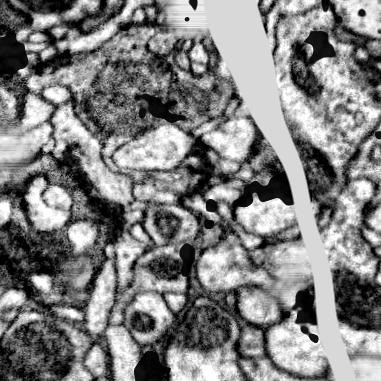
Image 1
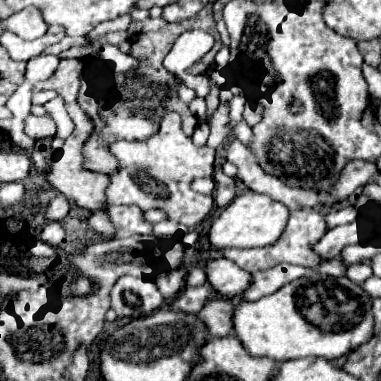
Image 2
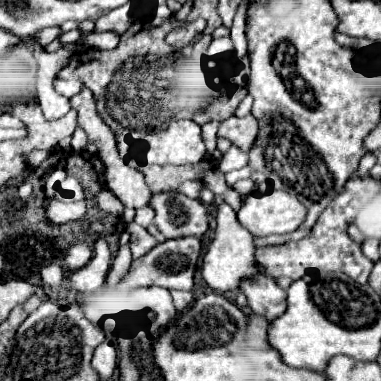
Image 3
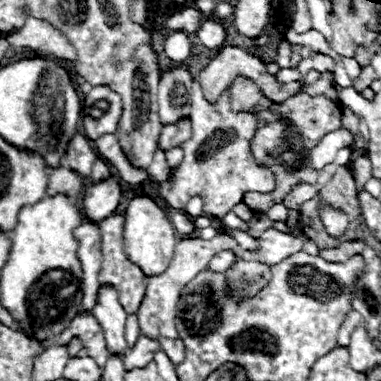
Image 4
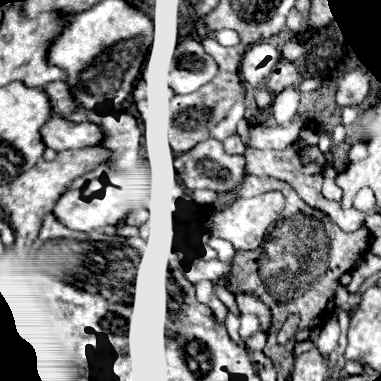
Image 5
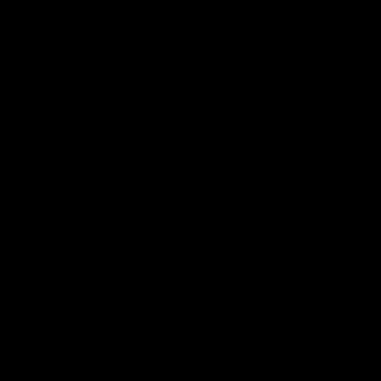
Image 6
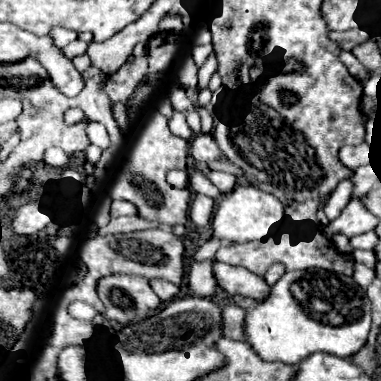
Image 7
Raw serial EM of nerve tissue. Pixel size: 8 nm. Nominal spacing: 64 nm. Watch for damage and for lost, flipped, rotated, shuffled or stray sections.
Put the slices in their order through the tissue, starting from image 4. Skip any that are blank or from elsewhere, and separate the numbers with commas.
4, 2, 7, 5, 3, 1

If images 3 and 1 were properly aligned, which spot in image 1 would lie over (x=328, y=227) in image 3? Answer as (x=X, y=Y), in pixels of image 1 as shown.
(x=335, y=225)

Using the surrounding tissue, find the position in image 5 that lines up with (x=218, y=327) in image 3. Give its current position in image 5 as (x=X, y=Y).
(x=91, y=83)

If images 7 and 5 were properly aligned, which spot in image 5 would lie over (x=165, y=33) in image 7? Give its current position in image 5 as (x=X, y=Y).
(x=325, y=316)

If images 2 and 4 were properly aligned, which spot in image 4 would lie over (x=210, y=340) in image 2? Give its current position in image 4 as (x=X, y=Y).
(x=40, y=180)

